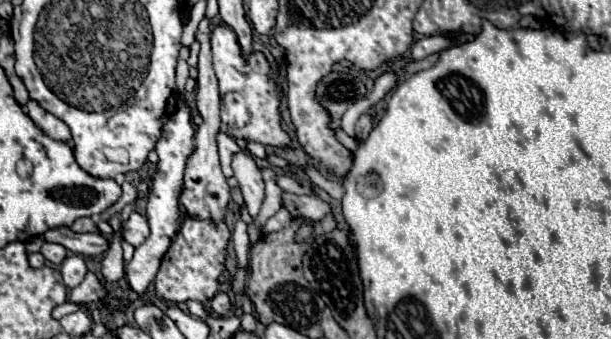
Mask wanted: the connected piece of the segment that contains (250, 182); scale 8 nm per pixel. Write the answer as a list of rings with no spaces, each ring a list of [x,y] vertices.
[[[239,151],[233,155],[231,167],[233,167],[235,179],[239,181],[239,189],[245,197],[247,209],[255,217],[265,199],[265,181],[261,177],[261,169],[255,165],[253,157],[245,151]]]

